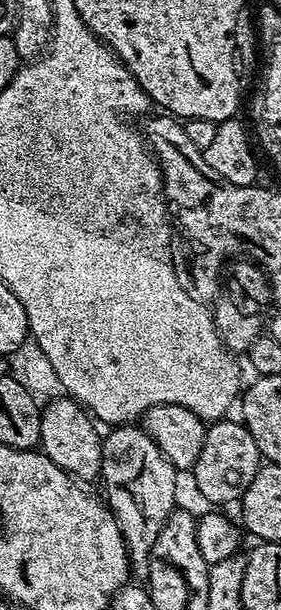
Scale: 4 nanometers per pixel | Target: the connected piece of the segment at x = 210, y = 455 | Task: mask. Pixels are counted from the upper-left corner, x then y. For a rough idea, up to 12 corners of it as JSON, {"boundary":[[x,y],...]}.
{"boundary":[[243,422],[206,426],[191,472],[209,505],[236,504],[263,458]]}

